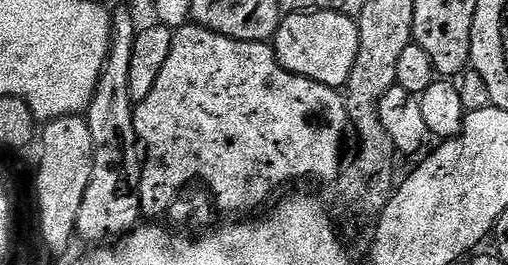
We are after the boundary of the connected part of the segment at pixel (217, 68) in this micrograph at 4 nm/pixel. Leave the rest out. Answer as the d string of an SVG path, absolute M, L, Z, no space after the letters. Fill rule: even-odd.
M196 24L176 27L173 43L171 44L171 56L167 56L167 64L163 64L163 69L159 72L159 77L155 79L155 84L152 86L147 100L134 105L133 123L137 133L137 142L140 145L145 145L141 164L141 183L139 184L137 195L141 198L141 213L149 220L160 219L157 217L160 214L162 217L168 211L169 205L176 200L178 194L182 193L190 184L196 183L193 182L196 178L201 181L198 183L204 184L207 187L216 209L220 213L222 210L225 214L233 214L229 216L249 214L252 210L259 209L276 190L283 189L288 182L301 182L304 178L314 178L317 182L336 183L343 165L341 149L345 146L345 133L348 135L351 130L347 108L345 107L345 99L340 89L328 86L327 84L319 84L315 80L293 74L289 70L284 70L269 42L231 40L227 36L216 34Z

